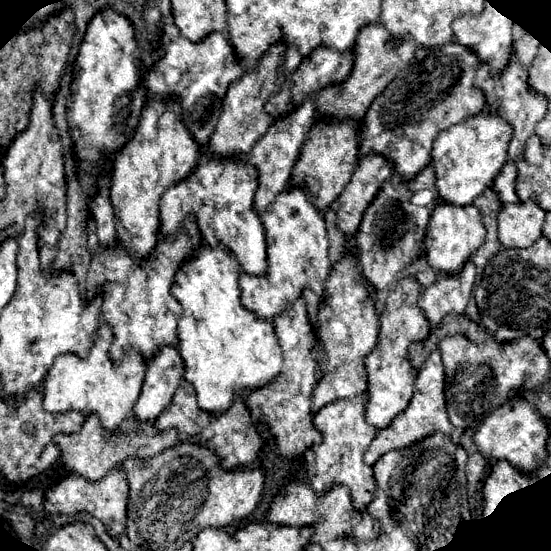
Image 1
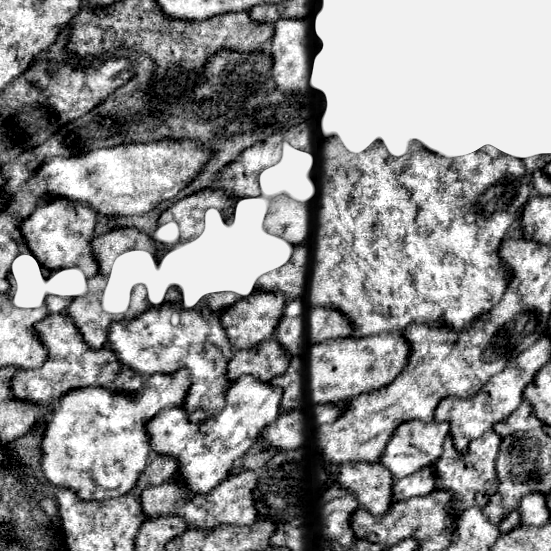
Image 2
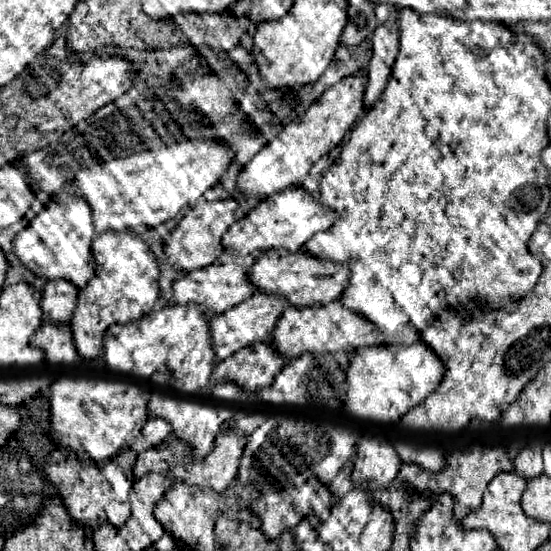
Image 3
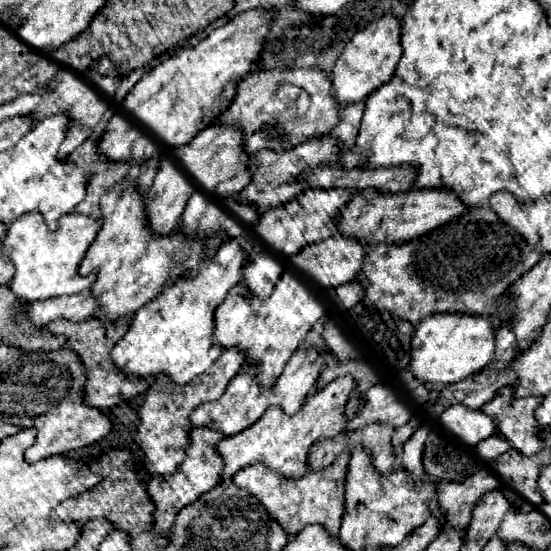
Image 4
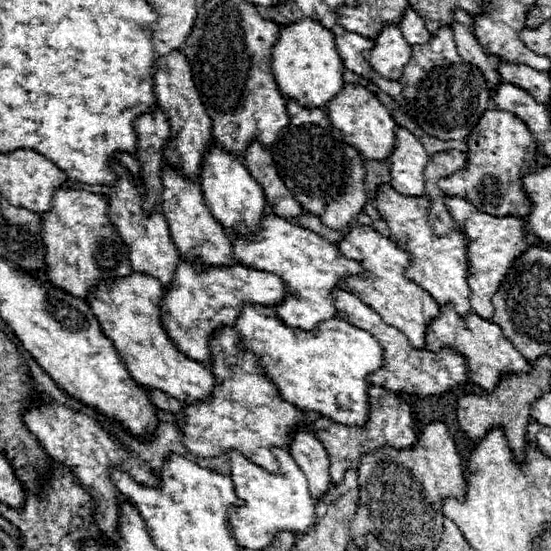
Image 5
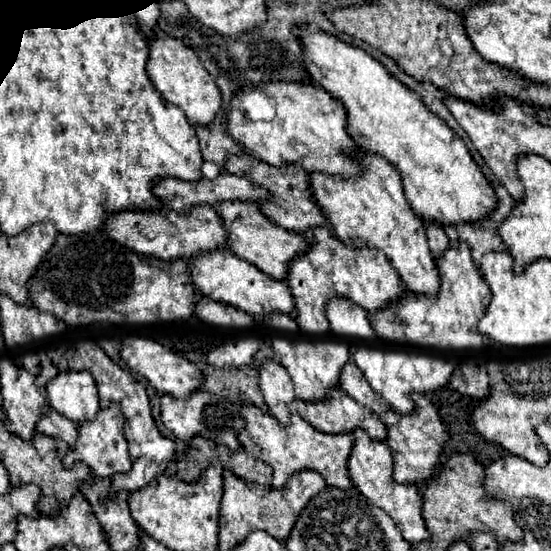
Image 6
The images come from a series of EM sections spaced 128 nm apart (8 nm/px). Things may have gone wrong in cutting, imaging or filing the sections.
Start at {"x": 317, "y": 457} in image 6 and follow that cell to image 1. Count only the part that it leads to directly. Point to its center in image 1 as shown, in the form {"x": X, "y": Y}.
{"x": 392, "y": 380}

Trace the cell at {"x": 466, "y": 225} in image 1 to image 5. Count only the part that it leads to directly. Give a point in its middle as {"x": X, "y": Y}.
{"x": 367, "y": 123}

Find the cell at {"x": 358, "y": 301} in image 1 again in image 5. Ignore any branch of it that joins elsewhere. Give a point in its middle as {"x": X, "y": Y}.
{"x": 404, "y": 304}

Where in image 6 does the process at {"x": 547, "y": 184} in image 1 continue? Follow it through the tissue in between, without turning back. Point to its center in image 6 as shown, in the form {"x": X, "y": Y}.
{"x": 24, "y": 397}

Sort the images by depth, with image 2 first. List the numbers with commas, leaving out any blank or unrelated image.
2, 3, 6, 4, 5, 1

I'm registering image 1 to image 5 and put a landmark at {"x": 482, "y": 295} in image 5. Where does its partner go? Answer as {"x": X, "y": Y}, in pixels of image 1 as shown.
{"x": 385, "y": 452}

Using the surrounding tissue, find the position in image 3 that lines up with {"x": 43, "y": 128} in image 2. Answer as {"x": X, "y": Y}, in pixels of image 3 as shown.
{"x": 27, "y": 142}

